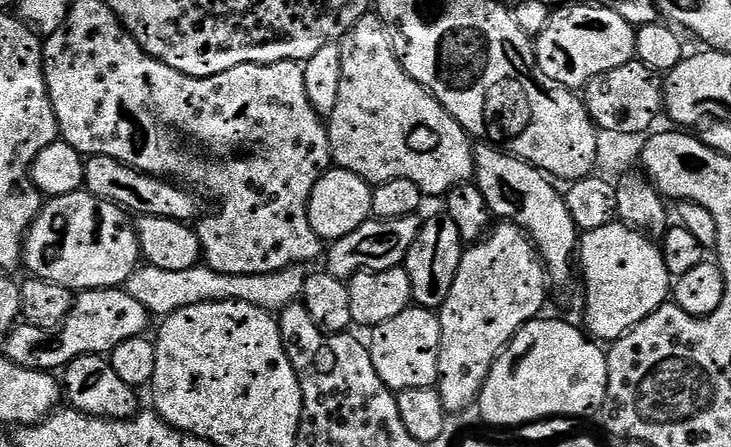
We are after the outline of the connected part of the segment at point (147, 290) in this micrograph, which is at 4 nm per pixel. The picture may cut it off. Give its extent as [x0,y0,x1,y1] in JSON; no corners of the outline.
[126,263,301,318]

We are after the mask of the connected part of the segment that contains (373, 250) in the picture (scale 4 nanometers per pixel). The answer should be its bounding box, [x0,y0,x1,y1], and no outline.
[326,215,422,282]

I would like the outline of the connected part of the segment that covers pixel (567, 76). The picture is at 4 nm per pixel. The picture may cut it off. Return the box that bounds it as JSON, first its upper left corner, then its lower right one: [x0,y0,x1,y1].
[534,3,636,90]

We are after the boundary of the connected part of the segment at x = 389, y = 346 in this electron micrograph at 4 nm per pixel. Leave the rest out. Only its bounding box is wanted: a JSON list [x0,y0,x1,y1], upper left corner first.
[368,306,440,394]

